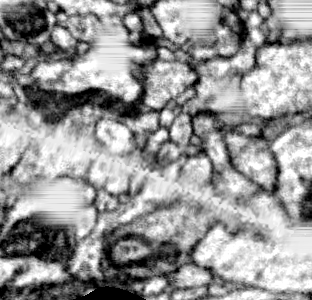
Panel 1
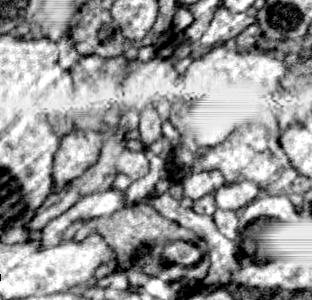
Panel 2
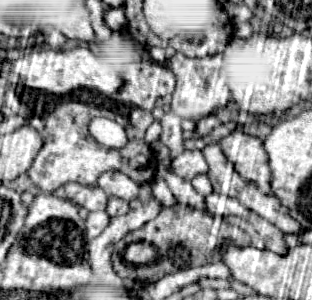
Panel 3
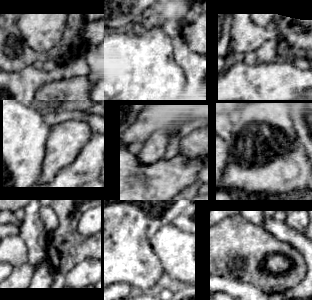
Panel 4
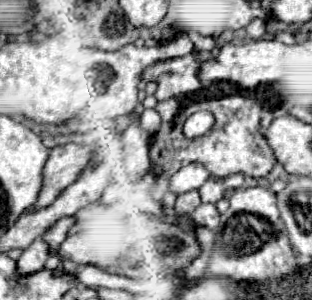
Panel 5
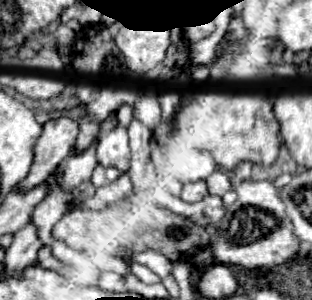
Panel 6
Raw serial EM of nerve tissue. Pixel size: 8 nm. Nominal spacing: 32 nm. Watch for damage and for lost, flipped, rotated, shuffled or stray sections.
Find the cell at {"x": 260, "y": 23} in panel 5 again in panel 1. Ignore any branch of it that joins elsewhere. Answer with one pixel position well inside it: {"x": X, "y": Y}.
{"x": 66, "y": 43}

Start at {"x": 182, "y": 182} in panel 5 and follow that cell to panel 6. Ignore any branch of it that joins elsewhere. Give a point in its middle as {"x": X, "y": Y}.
{"x": 198, "y": 167}

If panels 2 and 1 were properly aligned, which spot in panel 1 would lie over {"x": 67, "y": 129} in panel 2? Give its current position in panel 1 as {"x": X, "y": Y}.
{"x": 264, "y": 135}

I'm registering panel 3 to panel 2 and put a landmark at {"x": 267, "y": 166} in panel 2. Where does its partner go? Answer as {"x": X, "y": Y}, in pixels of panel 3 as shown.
{"x": 54, "y": 167}

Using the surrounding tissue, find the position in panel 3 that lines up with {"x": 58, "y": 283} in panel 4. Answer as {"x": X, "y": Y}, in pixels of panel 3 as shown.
{"x": 146, "y": 196}

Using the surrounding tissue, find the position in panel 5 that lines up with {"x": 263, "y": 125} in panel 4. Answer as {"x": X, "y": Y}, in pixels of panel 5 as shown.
{"x": 252, "y": 214}

